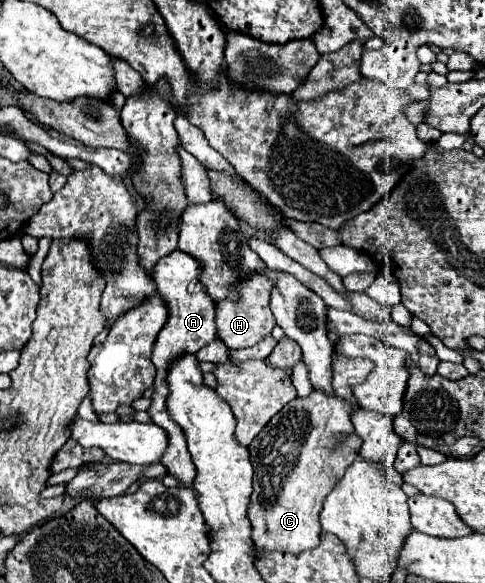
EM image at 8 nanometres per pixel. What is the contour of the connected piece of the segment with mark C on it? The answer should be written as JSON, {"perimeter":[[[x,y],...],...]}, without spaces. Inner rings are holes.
{"perimeter":[[[333,350],[333,394],[327,396],[323,390],[313,390],[305,398],[291,400],[281,412],[277,412],[271,422],[259,432],[259,436],[249,444],[251,466],[253,466],[253,494],[249,504],[249,520],[253,526],[253,542],[259,550],[279,550],[279,552],[303,552],[319,546],[319,512],[323,508],[325,496],[337,484],[339,476],[355,462],[361,448],[359,436],[355,436],[351,424],[351,404],[357,404],[351,388],[363,382],[373,370],[373,362],[367,358],[343,358]]]}

